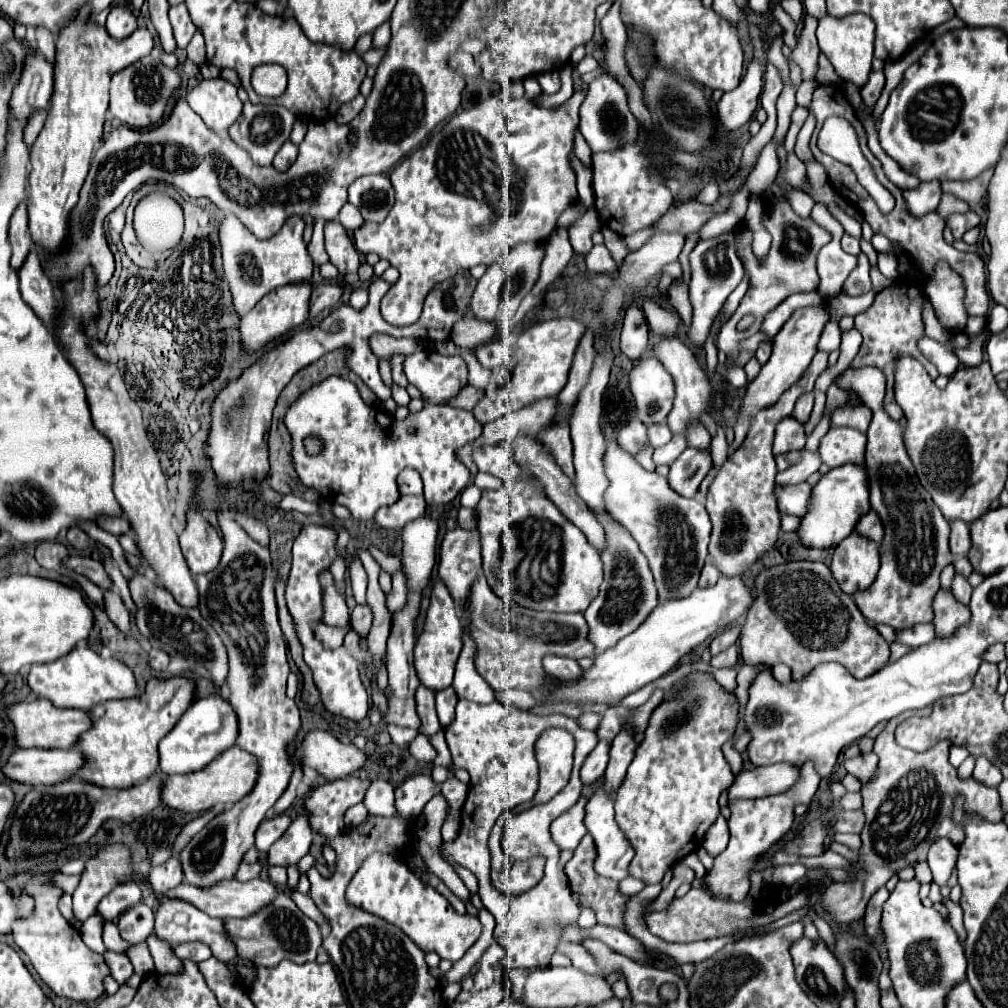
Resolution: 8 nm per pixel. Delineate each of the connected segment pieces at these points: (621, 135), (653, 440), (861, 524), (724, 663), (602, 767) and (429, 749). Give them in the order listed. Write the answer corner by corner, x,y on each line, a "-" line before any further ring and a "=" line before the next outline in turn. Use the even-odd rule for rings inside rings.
602,75
596,81
590,83
590,91
580,107
580,125
578,125
580,133
584,135
586,143
590,145
592,153
600,153
600,151
618,151
620,147
636,141
638,137
638,121
634,119
634,115
628,109
626,103
626,91
622,89
622,85
612,79
610,75
=
653,424
648,427
650,445
657,448
665,445
672,438
672,431
667,424
=
868,511
864,517
860,517
856,529
860,531
860,535
876,541
876,543
882,543
882,537
884,537
884,527
880,523
880,517
876,515
876,511
=
732,645
730,649
724,649
720,651
720,655
714,655
710,665
712,669
718,669
718,667
734,667
738,663
738,647
=
600,741
592,749
592,753
586,757
586,761
580,769
580,779
582,779
584,785
592,785
598,779
602,779
602,775
606,771
606,765
608,765
608,749
610,749
610,743
=
420,733
409,743
408,751
416,760
425,763
433,763
433,760
437,756
437,752
429,740

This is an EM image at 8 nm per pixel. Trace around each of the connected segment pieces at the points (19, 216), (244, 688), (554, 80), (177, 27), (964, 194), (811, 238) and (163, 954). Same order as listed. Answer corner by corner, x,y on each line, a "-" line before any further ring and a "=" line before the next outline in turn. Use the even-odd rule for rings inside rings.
24,203
12,215
8,237
10,237
10,245
12,245
12,261
10,263
12,263
14,269
20,269
28,251
34,247
32,239
28,237
28,215
26,215
26,205
=
224,497
220,499
216,517
224,535
224,553
214,571
196,577
200,613
216,629
228,649
230,673
226,683
230,689
230,703
240,721
236,745
260,759
260,779
256,779
256,787
240,799
240,803
218,813
180,853
184,881
196,887
208,887
234,877
242,855
252,847
256,827
260,827
266,811
276,803
290,781
292,765
286,755
286,745
294,741
300,727
296,703
286,699
287,646
278,619
269,548
254,541
240,527
236,509
228,507
=
546,71
546,73
540,73
536,75
540,87
542,87
542,93
546,95
552,95
560,89
560,77
558,77
558,71
=
182,3
182,5
171,6
168,15
178,49
186,49
192,35
196,33
196,27
190,21
186,5
=
988,169
988,171
980,173
976,179
970,179
970,181
942,181
942,191
964,199
972,207
984,197
992,173
994,173
994,169
=
774,201
774,203
766,203
766,205
770,205
770,207
764,209
762,225
772,235
772,247
770,247
770,253
768,253
768,257
764,261
758,261
752,255
752,249
750,249
752,231
748,227
740,229
738,233
734,233
738,257
742,259
744,269
746,269
746,273
750,277
750,287
748,287
744,299
740,301
740,307
736,309
736,313
730,317
728,329
722,329
720,335
718,335
718,349
724,351
728,357
736,357
738,355
738,343
748,339
750,335
758,333
764,315
768,311
772,311
778,303
782,303
788,295
798,293
798,291
812,291
812,289
818,287
816,255
832,239
832,235
826,229
822,229
820,225
816,225
812,219
798,217
792,211
792,207
788,207
788,201
-
746,315
752,315
754,323
746,331
740,331
738,323
=
150,935
150,939
146,941
156,965
156,973
166,973
166,975
178,975
182,971
182,961
174,957
172,947
168,943
160,943
154,935

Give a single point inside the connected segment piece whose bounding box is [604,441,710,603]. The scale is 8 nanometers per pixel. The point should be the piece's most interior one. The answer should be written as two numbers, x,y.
673,532

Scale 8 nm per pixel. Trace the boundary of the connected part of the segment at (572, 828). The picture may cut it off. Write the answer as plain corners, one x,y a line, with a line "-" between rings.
582,797
570,811
566,811
556,821
552,821
550,835
560,849
574,851
578,847
580,839
586,835
586,827
582,821
584,819
584,805
586,805
586,799

